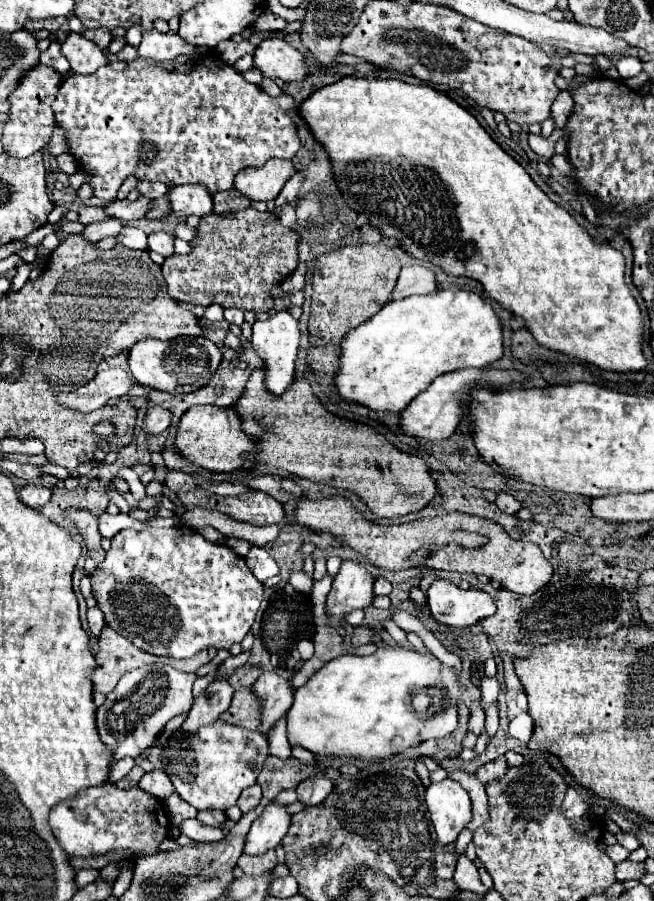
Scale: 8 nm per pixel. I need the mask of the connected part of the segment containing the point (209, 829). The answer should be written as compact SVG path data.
M188 818L182 822L180 826L180 832L186 834L188 838L196 840L196 842L216 842L224 836L224 832L220 828L214 828L214 826L204 826L200 820L196 818Z

